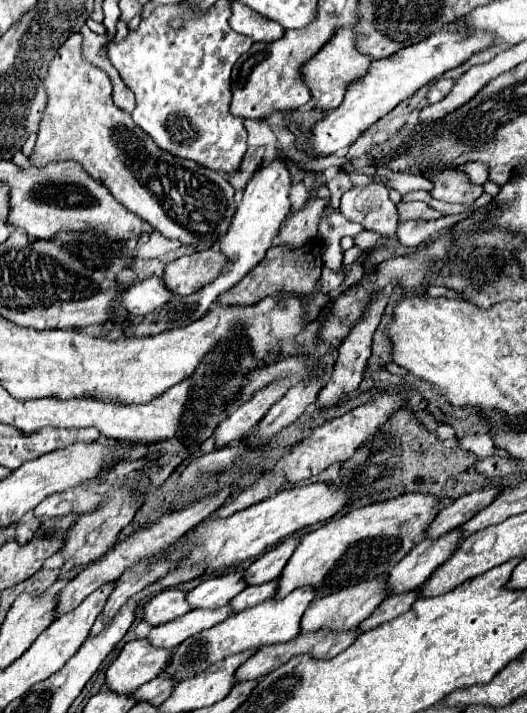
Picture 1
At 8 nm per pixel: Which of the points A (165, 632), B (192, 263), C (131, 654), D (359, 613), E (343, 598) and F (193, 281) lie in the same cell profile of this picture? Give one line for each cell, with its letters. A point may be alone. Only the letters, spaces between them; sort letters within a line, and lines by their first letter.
A
B F
C
D E

